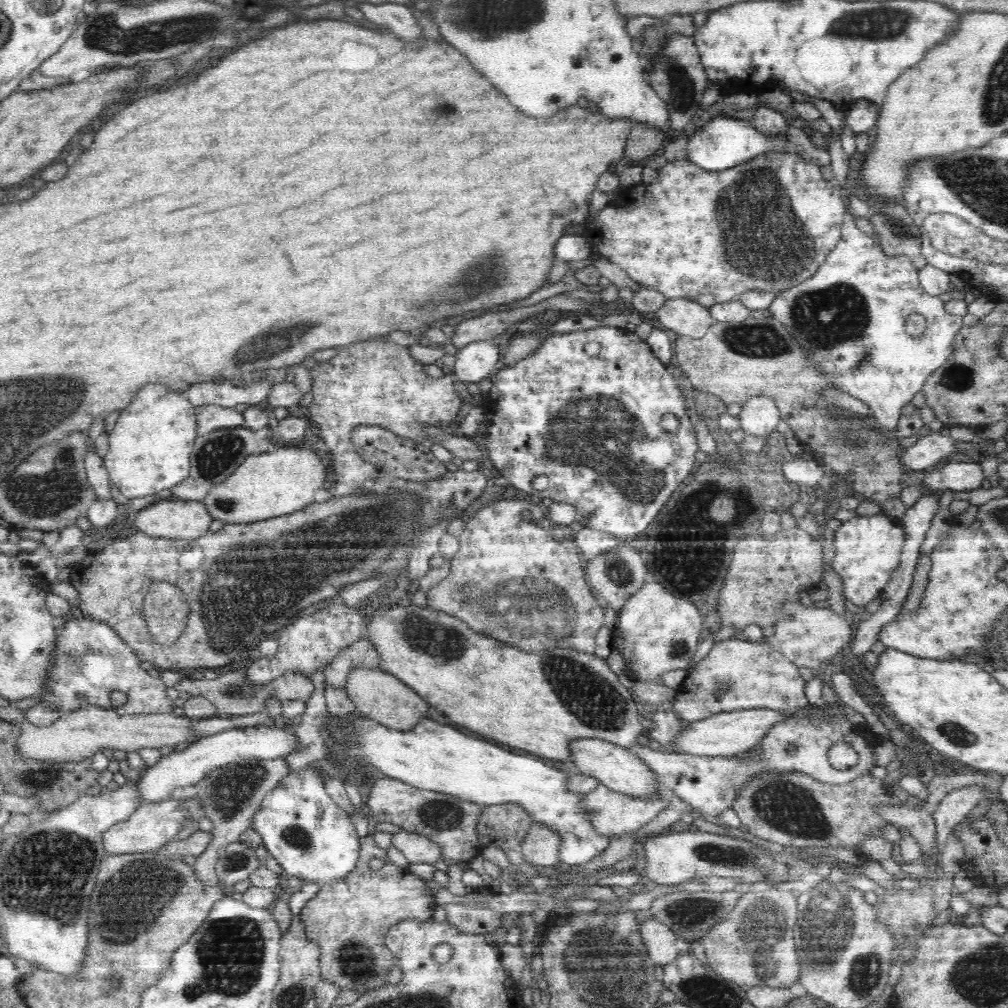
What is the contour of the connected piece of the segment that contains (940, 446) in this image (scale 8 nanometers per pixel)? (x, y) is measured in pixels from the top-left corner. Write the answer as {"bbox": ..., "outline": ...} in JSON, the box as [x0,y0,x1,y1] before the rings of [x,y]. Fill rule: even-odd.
{"bbox":[902,431,956,471],"outline":[[[931,431],[915,444],[903,449],[902,461],[913,471],[927,470],[955,452],[956,441],[950,435]]]}

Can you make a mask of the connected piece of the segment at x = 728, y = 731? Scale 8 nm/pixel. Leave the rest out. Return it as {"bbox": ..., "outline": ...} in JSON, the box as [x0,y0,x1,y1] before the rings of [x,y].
{"bbox":[672,709,794,756],"outline":[[[746,709],[710,715],[702,720],[691,722],[680,734],[672,738],[674,746],[684,753],[698,756],[730,756],[734,752],[744,752],[754,748],[766,737],[768,729],[775,723],[780,724],[794,714],[779,714],[767,709]]]}

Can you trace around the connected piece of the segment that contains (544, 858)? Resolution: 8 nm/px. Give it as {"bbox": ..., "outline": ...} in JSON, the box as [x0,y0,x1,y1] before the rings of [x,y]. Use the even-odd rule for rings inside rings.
{"bbox":[519,824,559,866],"outline":[[[534,824],[520,842],[519,849],[525,862],[538,866],[552,866],[558,860],[559,838],[546,826]]]}

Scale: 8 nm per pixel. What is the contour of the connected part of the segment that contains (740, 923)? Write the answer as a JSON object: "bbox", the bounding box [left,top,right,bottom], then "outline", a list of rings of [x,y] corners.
{"bbox":[700,890,800,991],"outline":[[[748,890],[741,894],[729,916],[710,927],[709,932],[700,939],[702,952],[705,952],[708,966],[712,967],[722,978],[736,983],[744,991],[758,985],[772,988],[790,987],[799,978],[800,963],[793,938],[793,926],[797,921],[797,897],[792,890]]]}

